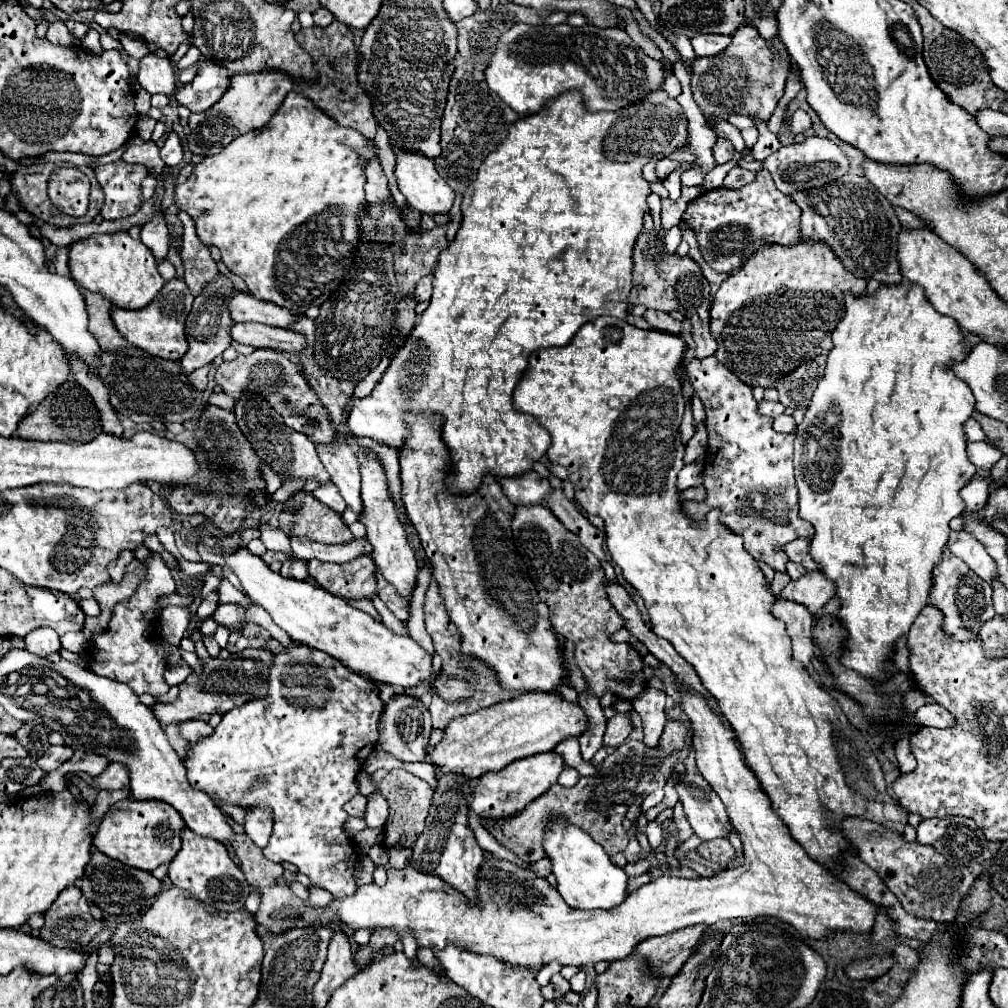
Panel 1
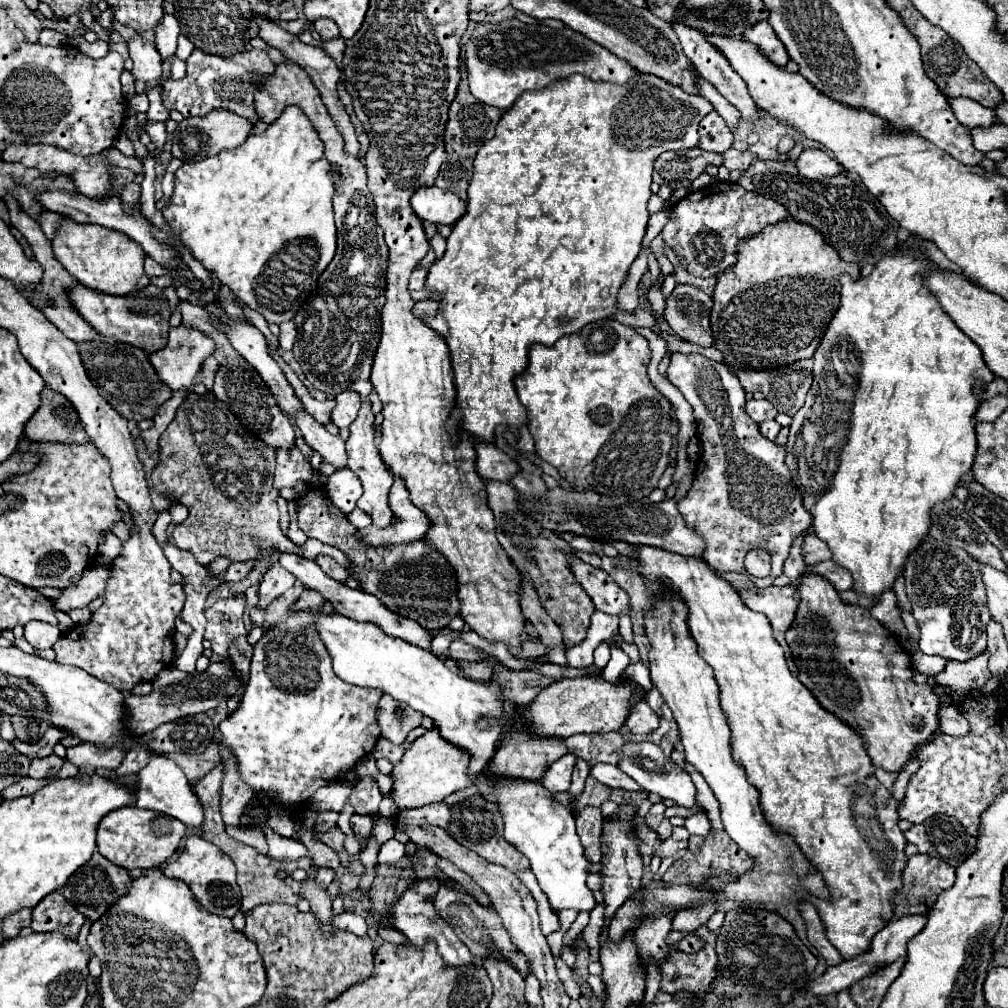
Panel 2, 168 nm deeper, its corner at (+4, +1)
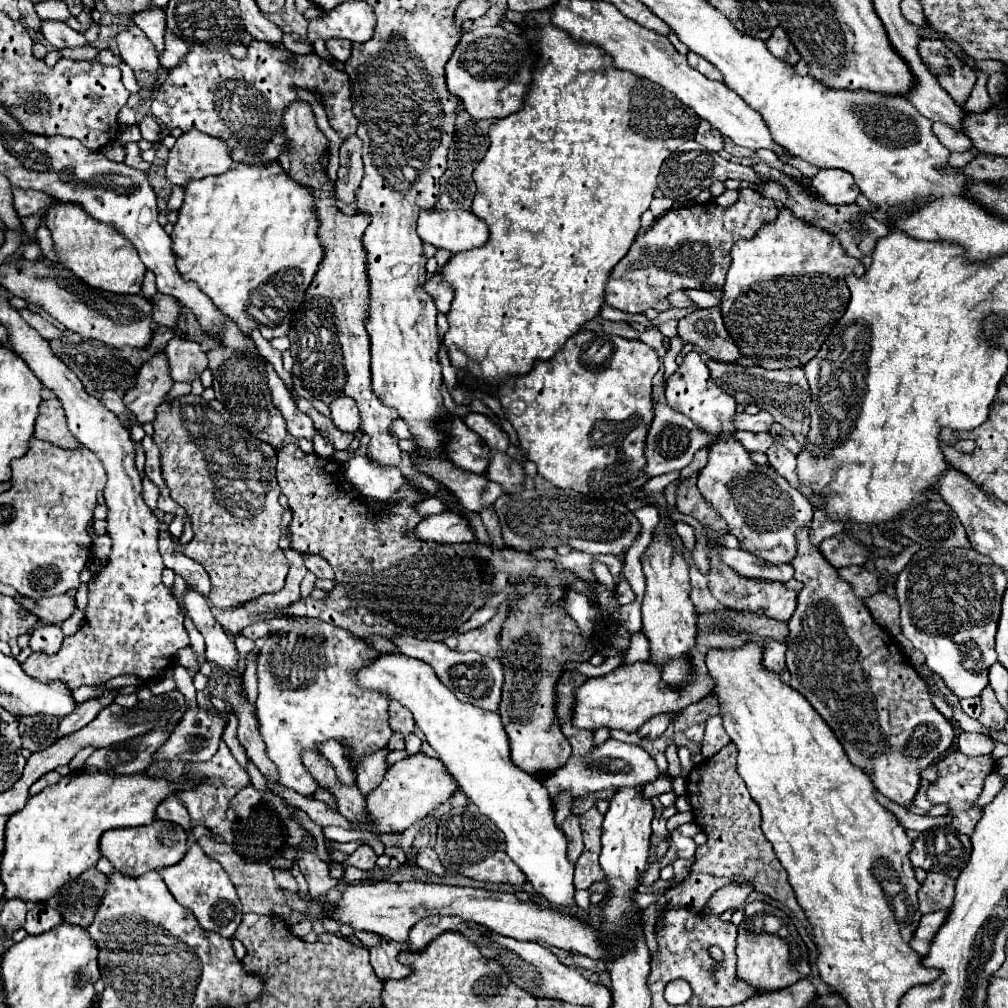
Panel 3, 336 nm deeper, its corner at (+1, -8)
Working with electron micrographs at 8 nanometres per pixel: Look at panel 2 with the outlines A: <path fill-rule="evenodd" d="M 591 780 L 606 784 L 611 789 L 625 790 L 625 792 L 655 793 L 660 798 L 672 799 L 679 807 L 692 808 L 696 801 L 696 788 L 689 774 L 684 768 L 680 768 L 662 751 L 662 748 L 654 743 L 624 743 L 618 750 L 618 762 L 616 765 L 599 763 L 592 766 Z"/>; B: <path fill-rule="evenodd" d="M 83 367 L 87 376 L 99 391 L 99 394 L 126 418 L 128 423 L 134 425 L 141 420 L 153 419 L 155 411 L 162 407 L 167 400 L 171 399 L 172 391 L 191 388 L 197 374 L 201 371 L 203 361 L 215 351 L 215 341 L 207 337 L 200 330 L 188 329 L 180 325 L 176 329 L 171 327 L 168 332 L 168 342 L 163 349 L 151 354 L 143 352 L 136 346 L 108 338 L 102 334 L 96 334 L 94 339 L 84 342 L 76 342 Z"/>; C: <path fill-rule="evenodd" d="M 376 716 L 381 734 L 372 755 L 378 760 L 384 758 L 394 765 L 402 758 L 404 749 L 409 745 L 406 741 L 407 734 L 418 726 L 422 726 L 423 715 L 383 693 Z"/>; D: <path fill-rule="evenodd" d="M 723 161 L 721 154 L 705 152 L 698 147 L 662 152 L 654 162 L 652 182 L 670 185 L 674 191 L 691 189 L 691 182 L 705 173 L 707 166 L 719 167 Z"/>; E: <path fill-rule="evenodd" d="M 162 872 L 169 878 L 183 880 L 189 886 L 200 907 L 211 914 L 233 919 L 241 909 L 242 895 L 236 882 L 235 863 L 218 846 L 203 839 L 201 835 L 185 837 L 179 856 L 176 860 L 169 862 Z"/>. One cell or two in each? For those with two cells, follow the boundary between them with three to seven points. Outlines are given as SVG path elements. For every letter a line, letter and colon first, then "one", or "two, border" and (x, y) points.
A: two, border (615, 765), (630, 777), (645, 789)
B: two, border (148, 354), (147, 357), (157, 376), (172, 390)
C: two, border (380, 737), (400, 744), (404, 748)
D: one
E: one

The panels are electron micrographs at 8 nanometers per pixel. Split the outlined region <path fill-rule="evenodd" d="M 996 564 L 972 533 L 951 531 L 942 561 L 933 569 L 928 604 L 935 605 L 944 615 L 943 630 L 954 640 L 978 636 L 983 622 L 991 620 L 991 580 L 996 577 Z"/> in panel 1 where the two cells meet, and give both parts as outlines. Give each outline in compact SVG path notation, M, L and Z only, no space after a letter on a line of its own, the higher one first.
M964 528L950 532L946 548L955 556L963 559L968 568L976 573L976 576L981 577L989 584L996 577L995 560L992 560L991 555L984 550L984 546L976 540L976 537Z
M944 548L942 561L933 569L928 604L935 605L944 615L943 630L954 640L978 636L983 622L991 620L992 584L976 576L967 563Z

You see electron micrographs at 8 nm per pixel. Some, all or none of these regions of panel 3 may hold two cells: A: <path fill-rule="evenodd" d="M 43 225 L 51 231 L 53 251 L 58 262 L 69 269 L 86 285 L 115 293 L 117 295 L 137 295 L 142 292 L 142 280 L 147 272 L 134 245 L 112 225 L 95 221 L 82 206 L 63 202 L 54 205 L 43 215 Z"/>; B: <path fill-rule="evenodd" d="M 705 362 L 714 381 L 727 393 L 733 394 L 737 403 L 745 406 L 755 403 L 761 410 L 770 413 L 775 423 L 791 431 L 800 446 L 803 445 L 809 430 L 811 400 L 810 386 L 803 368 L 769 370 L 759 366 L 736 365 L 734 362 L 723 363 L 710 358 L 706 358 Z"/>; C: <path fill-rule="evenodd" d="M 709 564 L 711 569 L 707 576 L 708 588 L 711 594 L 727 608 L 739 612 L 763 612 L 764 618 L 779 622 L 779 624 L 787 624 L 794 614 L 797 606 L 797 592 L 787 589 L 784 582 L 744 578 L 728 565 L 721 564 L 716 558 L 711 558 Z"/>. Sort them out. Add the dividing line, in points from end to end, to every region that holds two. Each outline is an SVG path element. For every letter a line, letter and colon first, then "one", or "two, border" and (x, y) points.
A: one
B: one
C: one

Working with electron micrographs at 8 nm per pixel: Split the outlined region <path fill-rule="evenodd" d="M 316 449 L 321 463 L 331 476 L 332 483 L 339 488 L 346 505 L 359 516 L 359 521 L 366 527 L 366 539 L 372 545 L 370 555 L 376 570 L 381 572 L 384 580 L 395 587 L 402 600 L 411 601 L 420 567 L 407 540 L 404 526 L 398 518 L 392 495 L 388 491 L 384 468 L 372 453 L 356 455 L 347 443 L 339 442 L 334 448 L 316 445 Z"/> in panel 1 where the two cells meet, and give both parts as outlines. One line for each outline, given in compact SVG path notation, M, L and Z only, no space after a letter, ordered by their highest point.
M339 442L334 448L316 445L321 463L332 483L339 488L345 503L356 515L362 515L363 499L361 499L360 465L356 455L347 443Z
M372 453L358 454L358 462L362 478L361 499L363 499L363 511L359 516L359 521L366 527L367 542L372 545L371 558L375 562L376 570L381 572L384 580L395 587L402 600L409 602L413 597L417 574L420 571L416 554L413 552L413 548L407 540L404 526L398 518L394 500L388 491L384 468L375 460Z

